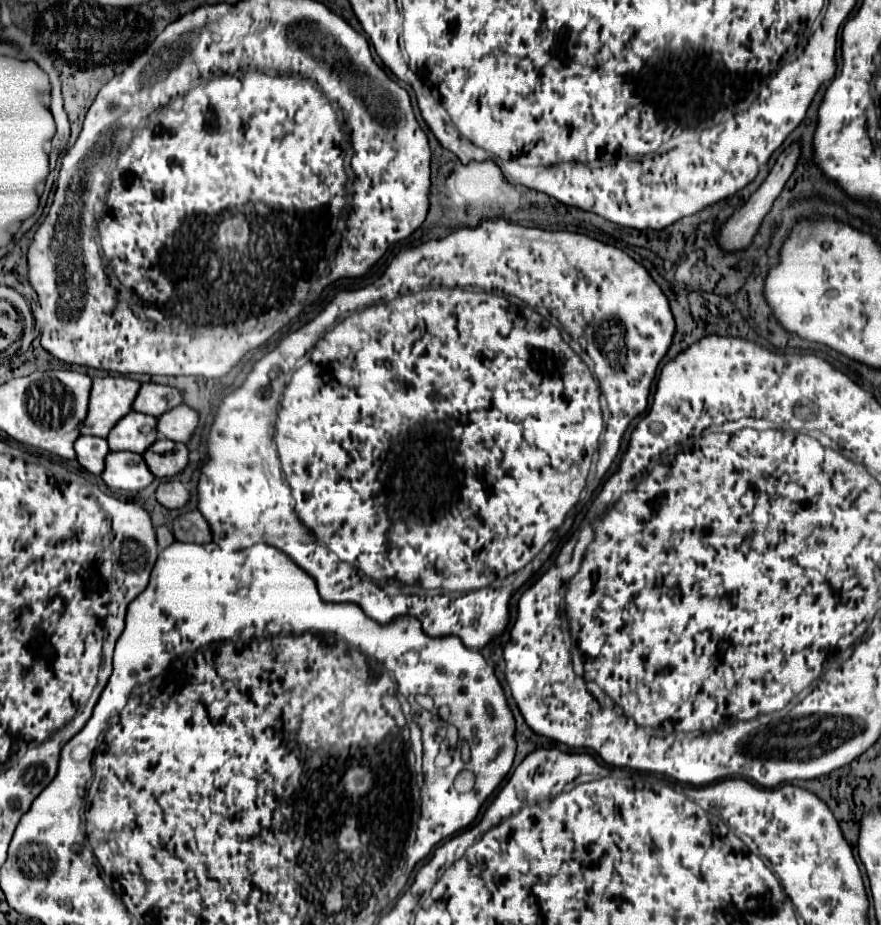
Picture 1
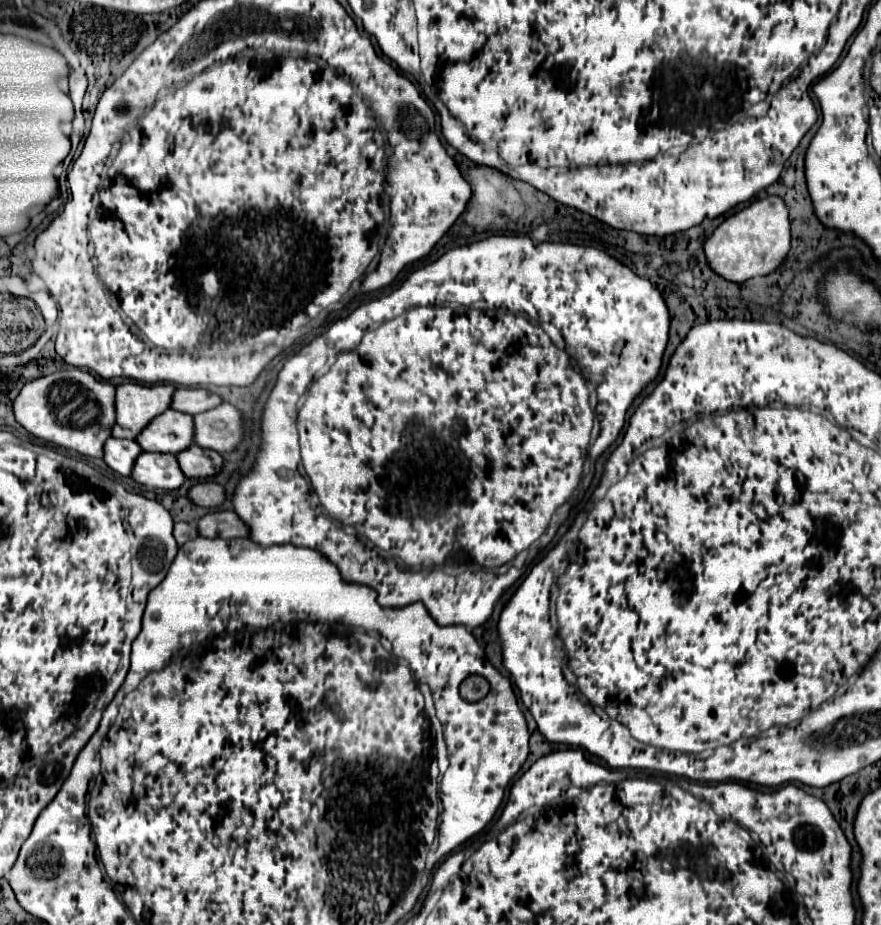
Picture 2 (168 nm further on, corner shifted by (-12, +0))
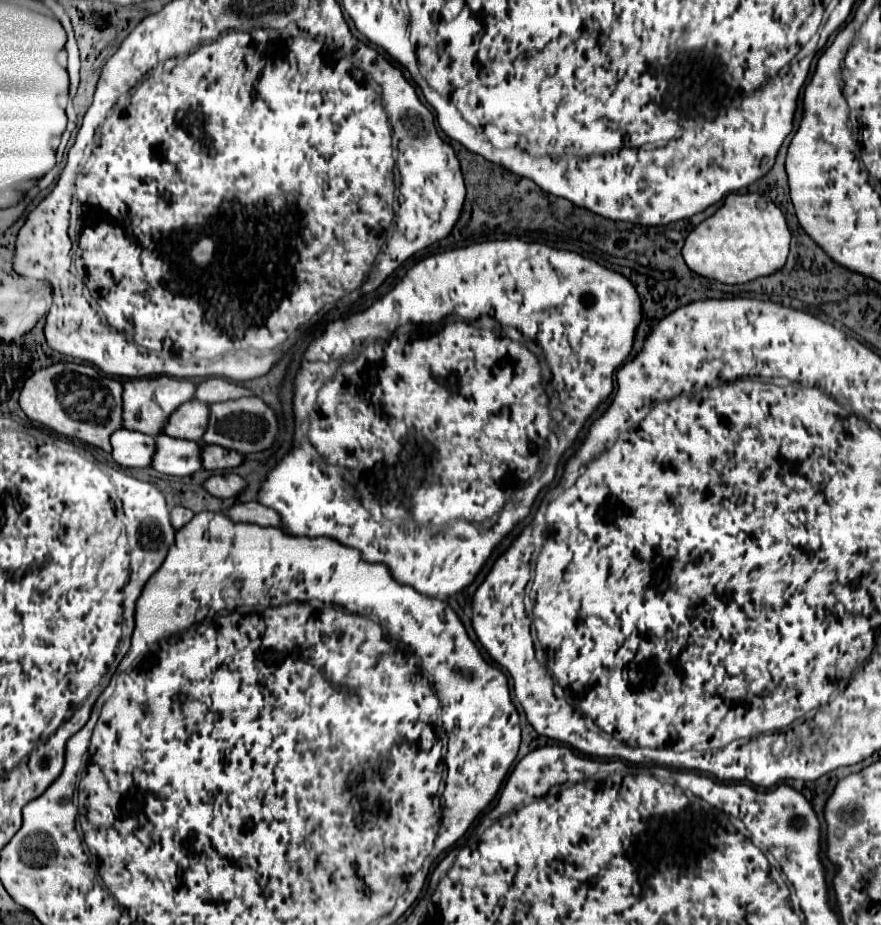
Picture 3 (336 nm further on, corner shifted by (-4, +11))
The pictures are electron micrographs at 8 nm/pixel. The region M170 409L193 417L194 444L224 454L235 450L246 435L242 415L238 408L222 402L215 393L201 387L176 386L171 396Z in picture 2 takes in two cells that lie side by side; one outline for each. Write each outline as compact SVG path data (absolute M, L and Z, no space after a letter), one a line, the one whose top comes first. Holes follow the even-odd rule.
M176 386L171 396L170 409L195 415L202 411L208 411L222 402L215 393L201 387Z
M229 403L192 415L194 444L224 454L235 450L246 435L242 415Z

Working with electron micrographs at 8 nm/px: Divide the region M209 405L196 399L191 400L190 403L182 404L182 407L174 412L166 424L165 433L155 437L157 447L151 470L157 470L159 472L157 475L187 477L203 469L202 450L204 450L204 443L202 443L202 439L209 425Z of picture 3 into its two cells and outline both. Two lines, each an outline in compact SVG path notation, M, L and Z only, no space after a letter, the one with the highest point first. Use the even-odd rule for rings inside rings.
M196 399L182 404L182 407L174 412L166 424L166 435L185 440L202 441L209 425L209 405Z
M166 433L155 437L155 440L157 447L151 470L157 470L157 475L187 477L203 469L202 441L171 437Z

